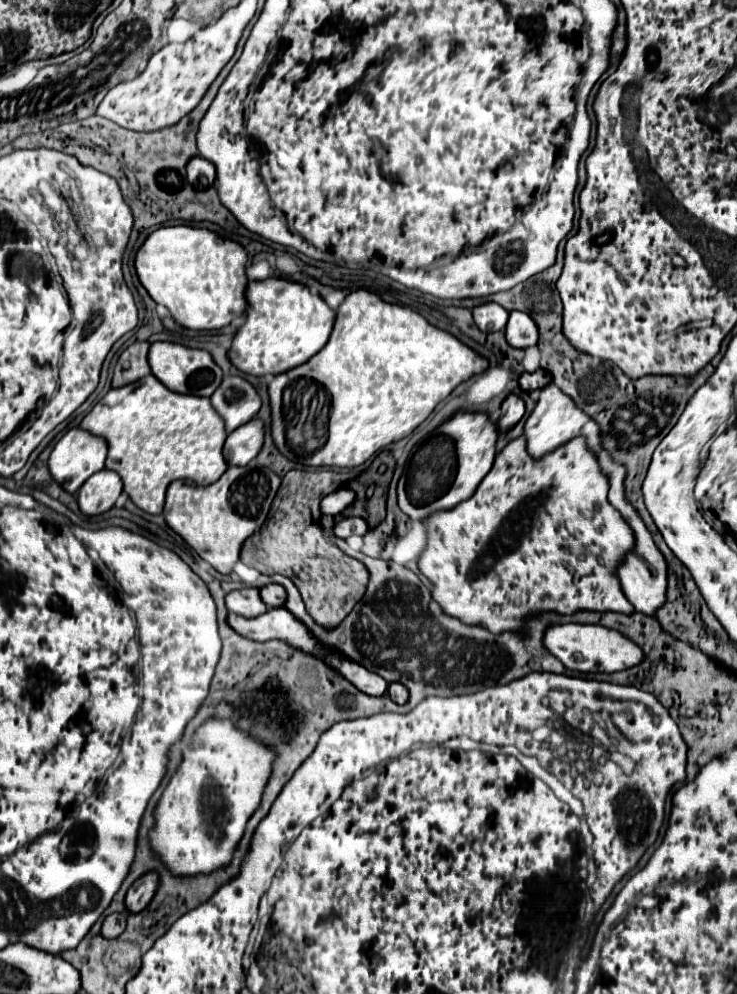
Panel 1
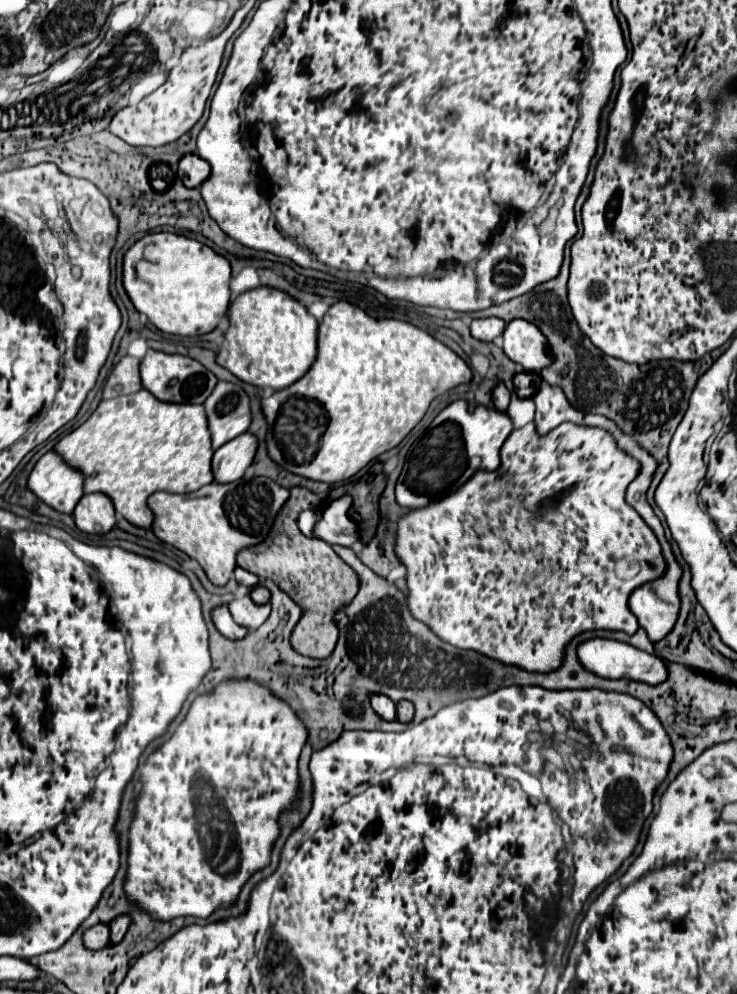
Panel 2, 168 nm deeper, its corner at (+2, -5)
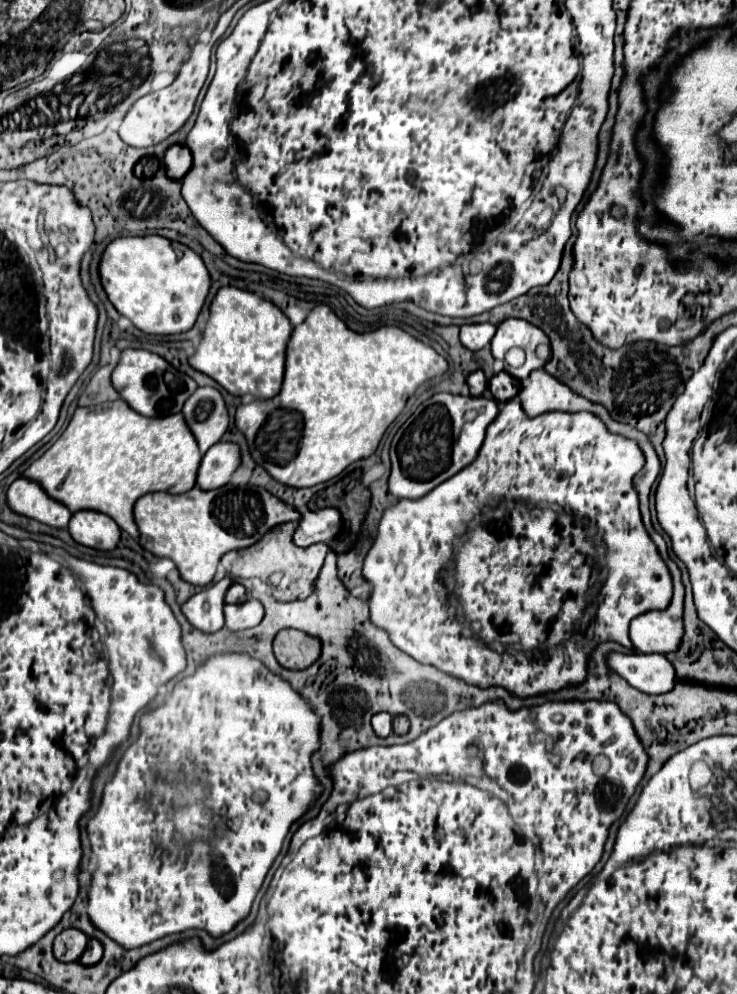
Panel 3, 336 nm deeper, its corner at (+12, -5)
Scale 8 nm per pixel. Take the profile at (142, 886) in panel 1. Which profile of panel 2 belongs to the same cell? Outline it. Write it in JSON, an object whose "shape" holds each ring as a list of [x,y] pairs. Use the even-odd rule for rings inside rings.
{"shape":[[[122,914],[122,916],[114,918],[114,920],[110,922],[110,942],[112,942],[112,944],[118,944],[118,942],[124,938],[128,926],[130,926],[130,916]]]}

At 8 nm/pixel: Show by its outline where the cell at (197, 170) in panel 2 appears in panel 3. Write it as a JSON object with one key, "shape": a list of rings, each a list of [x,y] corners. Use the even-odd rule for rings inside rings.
{"shape":[[[172,144],[166,154],[164,154],[164,166],[166,166],[166,174],[174,180],[180,180],[192,166],[192,156],[190,150],[182,144]]]}

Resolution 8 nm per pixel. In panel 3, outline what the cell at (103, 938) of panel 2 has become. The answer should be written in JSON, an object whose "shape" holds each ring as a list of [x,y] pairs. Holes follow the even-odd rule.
{"shape":[[[68,928],[60,932],[54,940],[54,956],[60,962],[76,962],[86,950],[86,944],[88,944],[88,938],[84,932],[76,928]]]}

